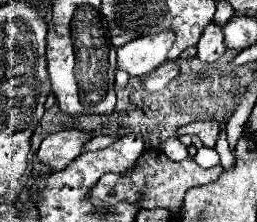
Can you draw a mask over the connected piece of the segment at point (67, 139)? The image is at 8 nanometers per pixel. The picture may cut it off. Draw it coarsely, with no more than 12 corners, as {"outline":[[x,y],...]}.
{"outline":[[62,130],[48,136],[36,158],[52,172],[64,170],[88,134]]}

